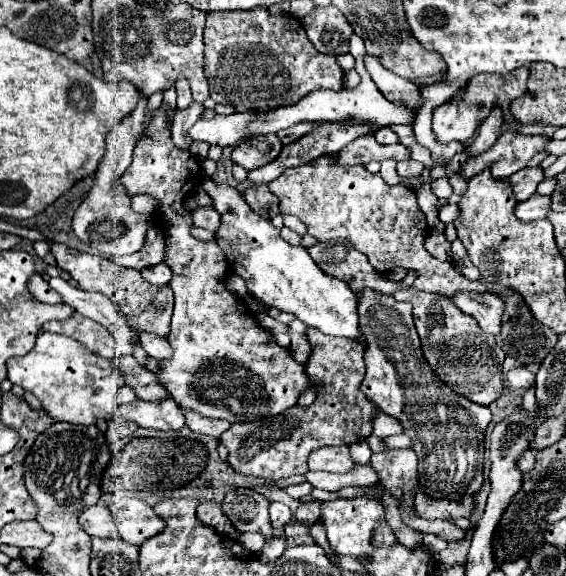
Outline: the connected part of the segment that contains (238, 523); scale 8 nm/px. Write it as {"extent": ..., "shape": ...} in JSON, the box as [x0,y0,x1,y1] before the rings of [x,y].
{"extent":[223,488,275,540],"shape":[[[235,488],[229,490],[223,500],[223,514],[229,518],[237,534],[257,532],[263,534],[265,540],[271,540],[275,532],[271,528],[267,508],[269,500],[265,496],[259,496],[255,490]]]}

